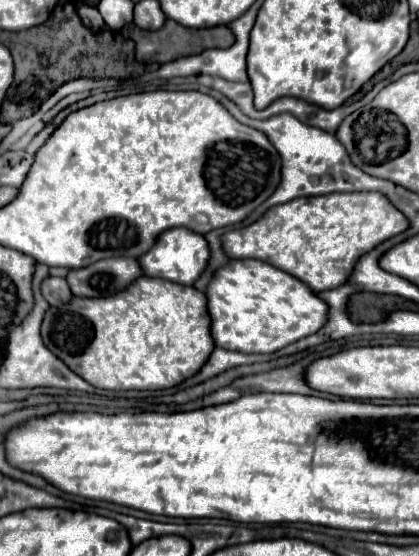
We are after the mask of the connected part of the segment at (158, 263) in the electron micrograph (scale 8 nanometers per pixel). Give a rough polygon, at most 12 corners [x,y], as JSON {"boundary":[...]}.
{"boundary":[[186,228],[160,234],[138,258],[144,276],[192,284],[210,252]]}

